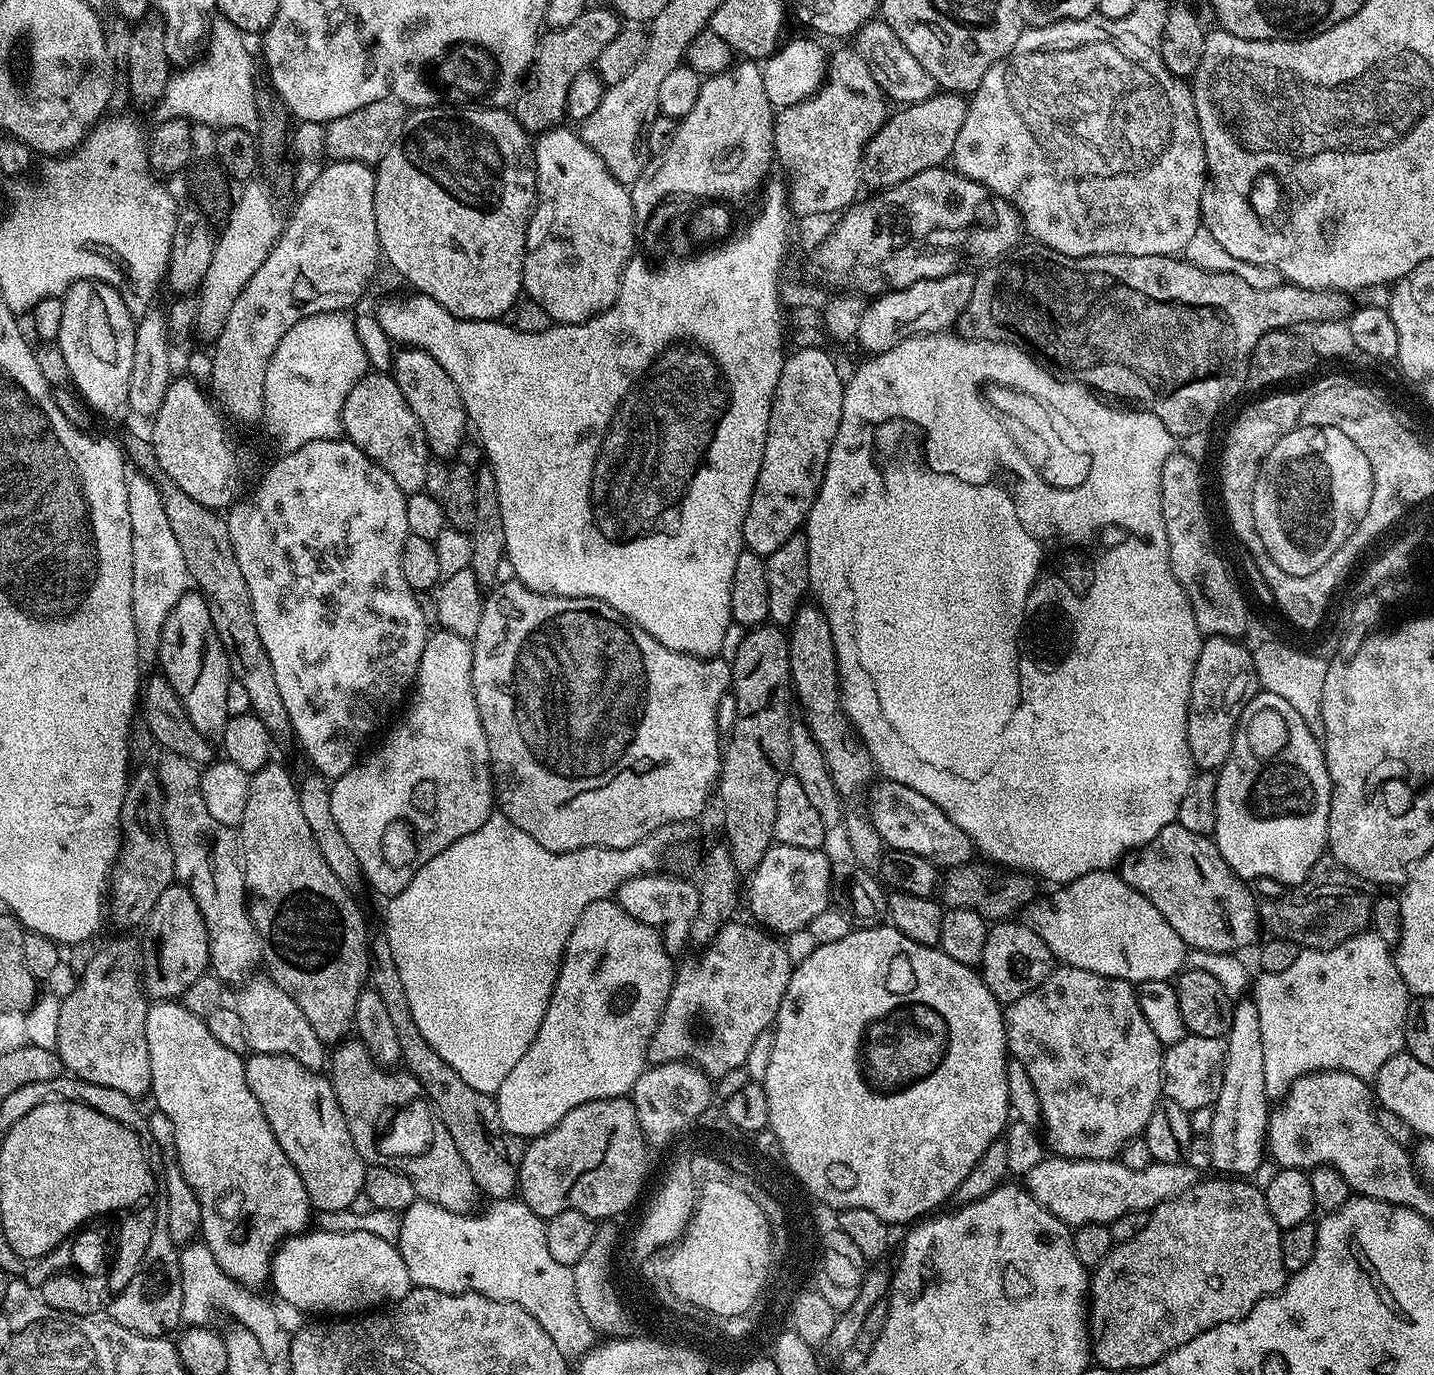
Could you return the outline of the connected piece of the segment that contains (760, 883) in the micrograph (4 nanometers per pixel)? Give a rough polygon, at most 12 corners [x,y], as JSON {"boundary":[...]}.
{"boundary":[[773,843],[747,877],[751,919],[796,932],[830,907],[820,850]]}

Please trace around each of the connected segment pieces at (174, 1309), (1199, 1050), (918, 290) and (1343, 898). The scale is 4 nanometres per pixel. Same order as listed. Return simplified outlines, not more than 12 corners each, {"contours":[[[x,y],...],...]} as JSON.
{"contours":[[[139,1268],[112,1323],[167,1337],[182,1321],[180,1268]],[[1223,1039],[1167,1045],[1163,1095],[1211,1109],[1222,1090]],[[971,271],[914,282],[865,307],[855,343],[875,354],[951,329]],[[1288,890],[1258,904],[1265,933],[1334,948],[1365,931],[1360,892]]]}

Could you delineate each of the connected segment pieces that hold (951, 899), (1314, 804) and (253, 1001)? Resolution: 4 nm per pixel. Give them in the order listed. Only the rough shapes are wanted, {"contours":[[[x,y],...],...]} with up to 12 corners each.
{"contours":[[[988,862],[943,873],[948,908],[1004,922],[1037,899],[1037,881]],[[1259,691],[1214,780],[1234,875],[1300,886],[1332,783],[1294,706]],[[270,978],[239,989],[236,1013],[253,1053],[289,1056],[312,1072],[326,1046]]]}

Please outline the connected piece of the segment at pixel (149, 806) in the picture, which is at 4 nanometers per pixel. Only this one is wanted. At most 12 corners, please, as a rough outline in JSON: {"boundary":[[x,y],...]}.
{"boundary":[[155,767],[135,769],[110,916],[143,925],[176,880]]}

